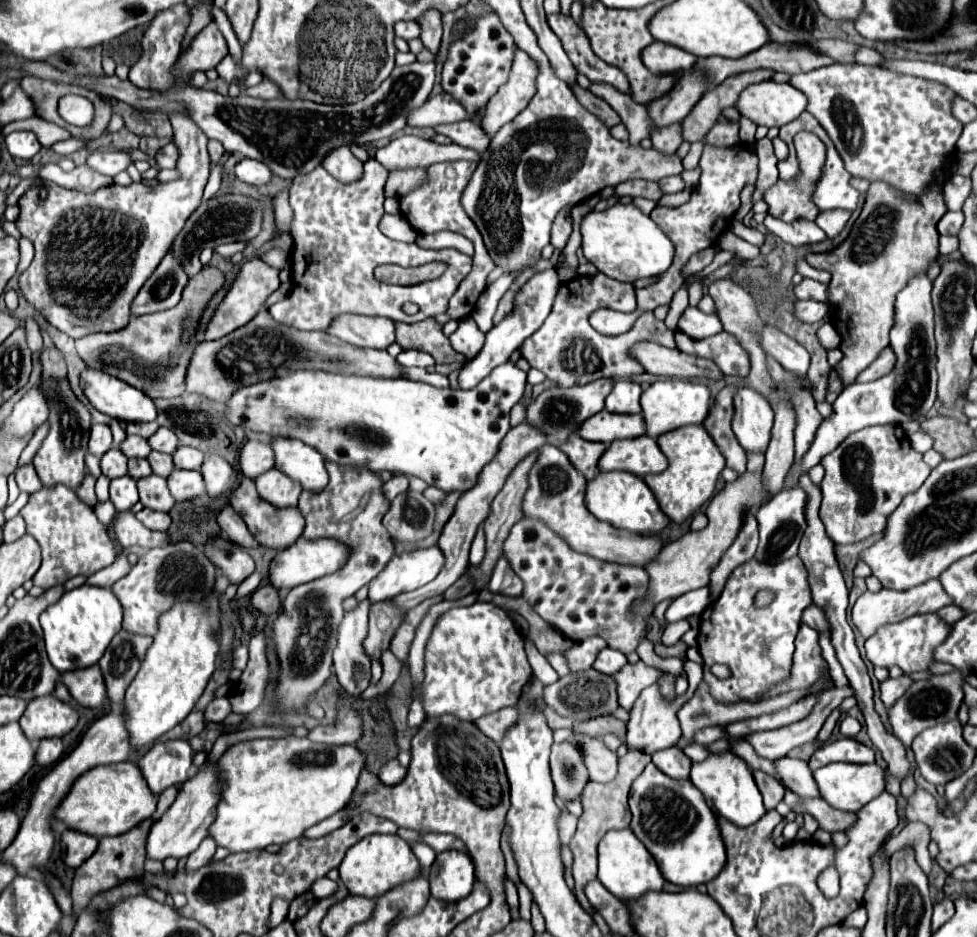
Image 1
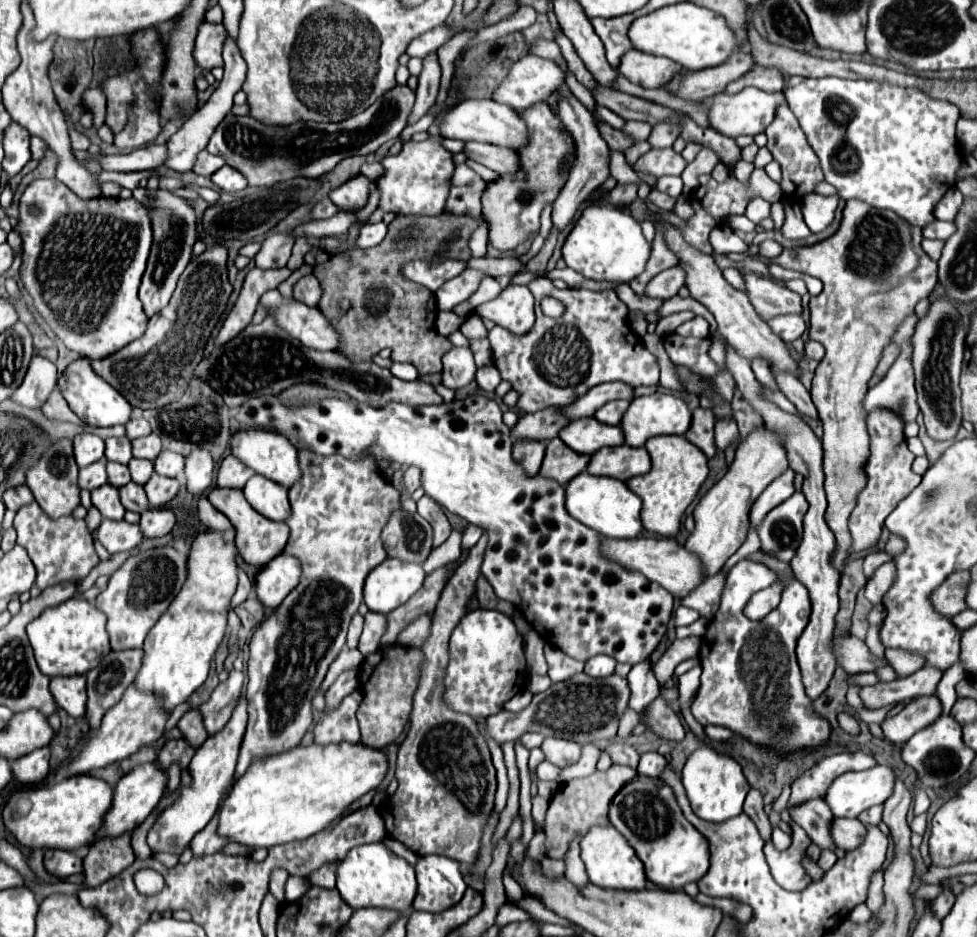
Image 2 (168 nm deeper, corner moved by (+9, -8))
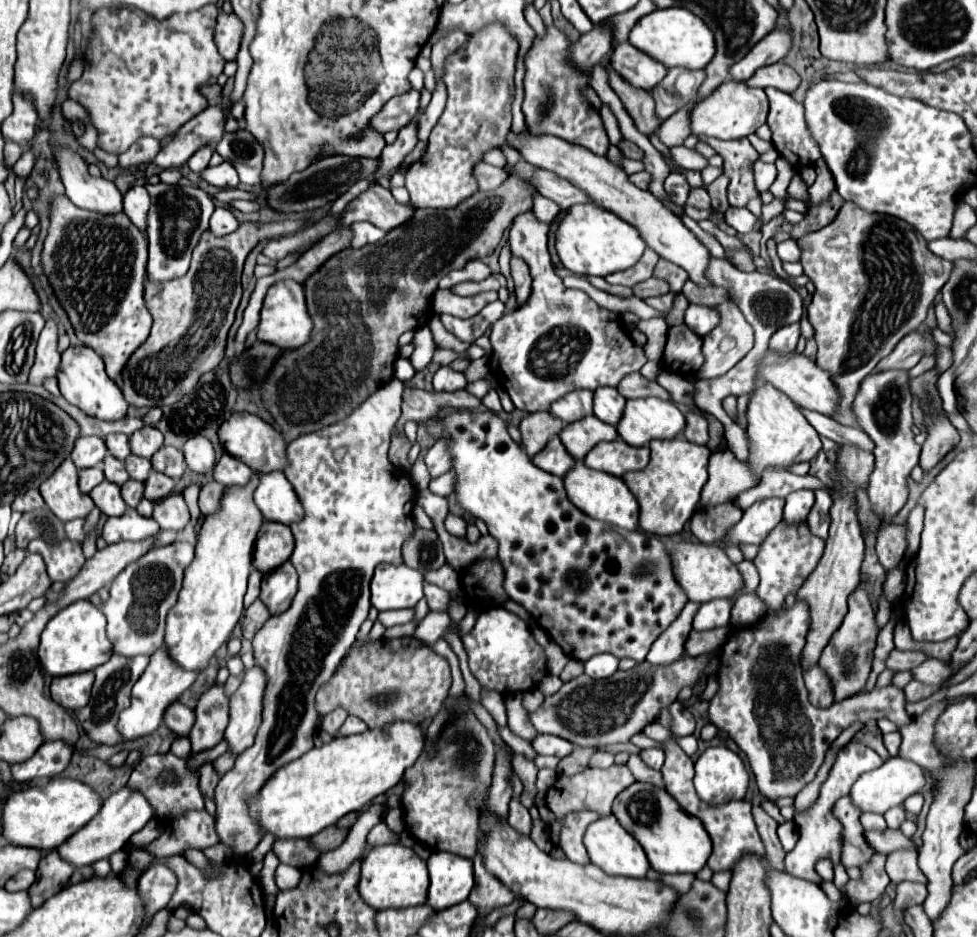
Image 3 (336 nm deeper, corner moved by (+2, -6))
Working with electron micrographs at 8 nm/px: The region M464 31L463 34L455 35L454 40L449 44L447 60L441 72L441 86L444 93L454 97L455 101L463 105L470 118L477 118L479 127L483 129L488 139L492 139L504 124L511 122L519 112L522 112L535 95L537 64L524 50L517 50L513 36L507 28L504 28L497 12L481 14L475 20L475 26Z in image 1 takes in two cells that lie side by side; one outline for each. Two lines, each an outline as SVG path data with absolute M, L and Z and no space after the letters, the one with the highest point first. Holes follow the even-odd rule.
M494 11L481 14L475 20L475 26L464 31L463 34L455 35L449 44L447 60L441 72L441 86L444 93L463 105L470 118L477 118L490 98L508 82L518 48L513 36L504 28L499 15Z
M524 50L515 51L508 82L497 90L477 115L479 127L488 139L492 139L504 124L511 122L529 104L536 92L537 74L535 61Z

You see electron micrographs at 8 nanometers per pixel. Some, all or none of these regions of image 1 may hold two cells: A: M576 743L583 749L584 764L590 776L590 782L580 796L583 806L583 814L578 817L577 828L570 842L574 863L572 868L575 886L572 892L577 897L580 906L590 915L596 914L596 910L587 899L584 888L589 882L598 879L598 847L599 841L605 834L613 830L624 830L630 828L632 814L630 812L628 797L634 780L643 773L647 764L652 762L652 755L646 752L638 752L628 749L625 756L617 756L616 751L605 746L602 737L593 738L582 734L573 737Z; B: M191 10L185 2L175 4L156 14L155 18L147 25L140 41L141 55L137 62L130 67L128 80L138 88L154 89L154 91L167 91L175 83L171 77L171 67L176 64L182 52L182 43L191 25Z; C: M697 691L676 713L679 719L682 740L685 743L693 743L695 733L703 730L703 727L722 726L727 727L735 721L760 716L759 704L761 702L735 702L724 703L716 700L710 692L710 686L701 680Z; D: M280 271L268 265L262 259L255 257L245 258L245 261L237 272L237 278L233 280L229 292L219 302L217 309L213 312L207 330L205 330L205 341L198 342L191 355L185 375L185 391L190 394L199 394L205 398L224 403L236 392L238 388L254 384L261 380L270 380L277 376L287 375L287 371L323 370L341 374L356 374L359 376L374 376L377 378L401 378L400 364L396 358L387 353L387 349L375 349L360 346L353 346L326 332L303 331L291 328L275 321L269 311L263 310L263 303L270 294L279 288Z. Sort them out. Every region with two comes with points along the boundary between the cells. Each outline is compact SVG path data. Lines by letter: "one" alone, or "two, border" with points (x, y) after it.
A: two, border (619, 758), (617, 773), (610, 781), (606, 783), (590, 781)
B: one
C: one
D: two, border (262, 310), (229, 333), (217, 339), (205, 341)

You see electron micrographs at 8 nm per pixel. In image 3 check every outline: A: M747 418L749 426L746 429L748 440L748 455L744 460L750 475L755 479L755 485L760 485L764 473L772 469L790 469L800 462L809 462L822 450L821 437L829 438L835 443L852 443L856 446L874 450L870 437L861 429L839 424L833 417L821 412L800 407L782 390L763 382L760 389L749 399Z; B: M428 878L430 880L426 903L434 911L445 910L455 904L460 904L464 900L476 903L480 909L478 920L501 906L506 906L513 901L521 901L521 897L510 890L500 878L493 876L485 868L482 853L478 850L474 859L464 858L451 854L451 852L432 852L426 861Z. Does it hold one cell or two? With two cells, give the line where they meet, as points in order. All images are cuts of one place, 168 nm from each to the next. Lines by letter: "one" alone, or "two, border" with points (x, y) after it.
A: two, border (800, 407), (800, 412), (819, 436)
B: two, border (472, 859), (473, 885), (468, 898)

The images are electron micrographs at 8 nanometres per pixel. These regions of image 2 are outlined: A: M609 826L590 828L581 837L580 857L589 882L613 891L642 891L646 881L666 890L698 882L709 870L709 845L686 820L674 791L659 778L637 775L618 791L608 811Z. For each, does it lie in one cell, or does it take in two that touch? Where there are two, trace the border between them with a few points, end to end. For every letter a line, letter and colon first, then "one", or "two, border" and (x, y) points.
A: two, border (610, 825), (635, 851), (635, 855), (641, 862), (647, 879)

